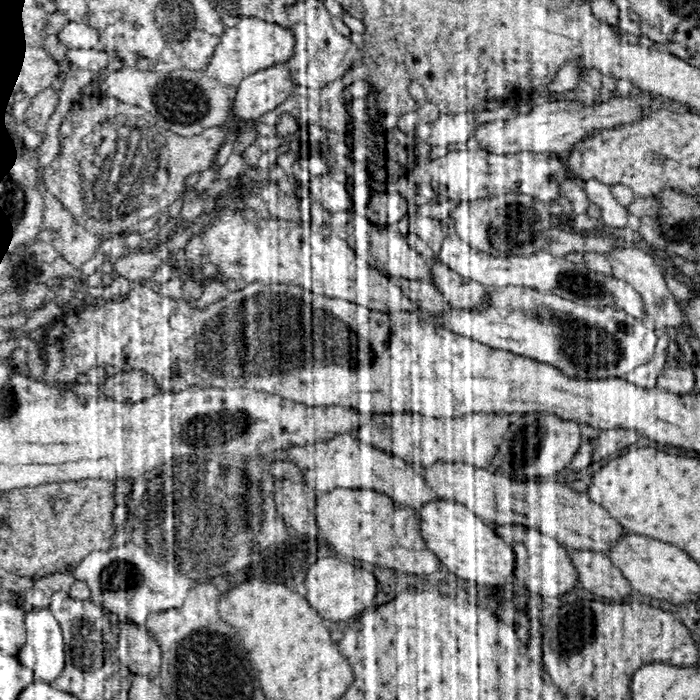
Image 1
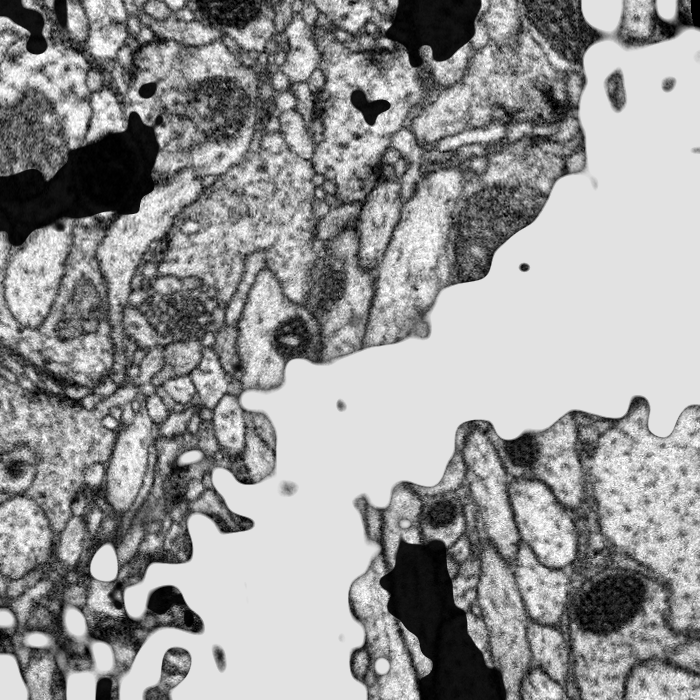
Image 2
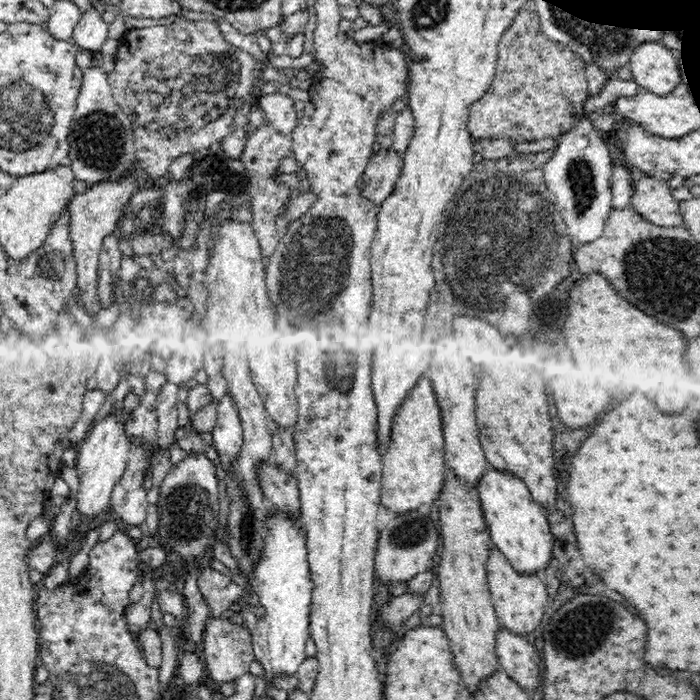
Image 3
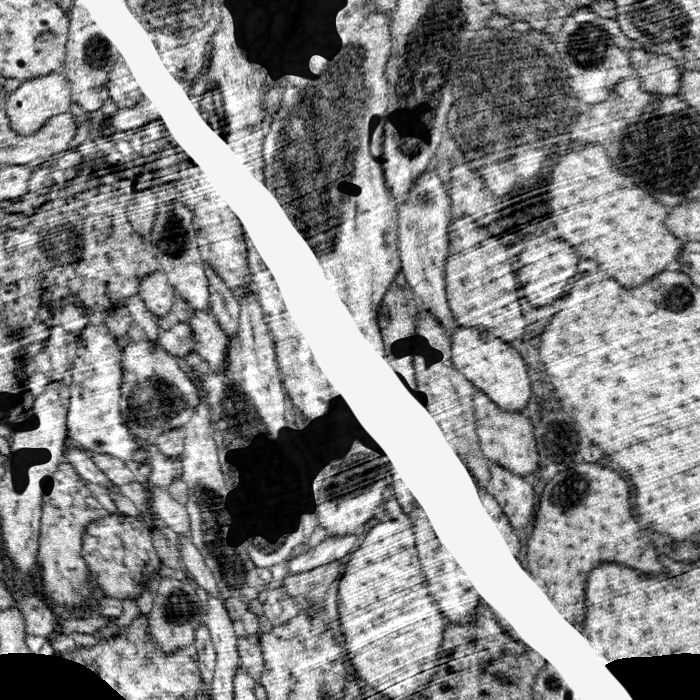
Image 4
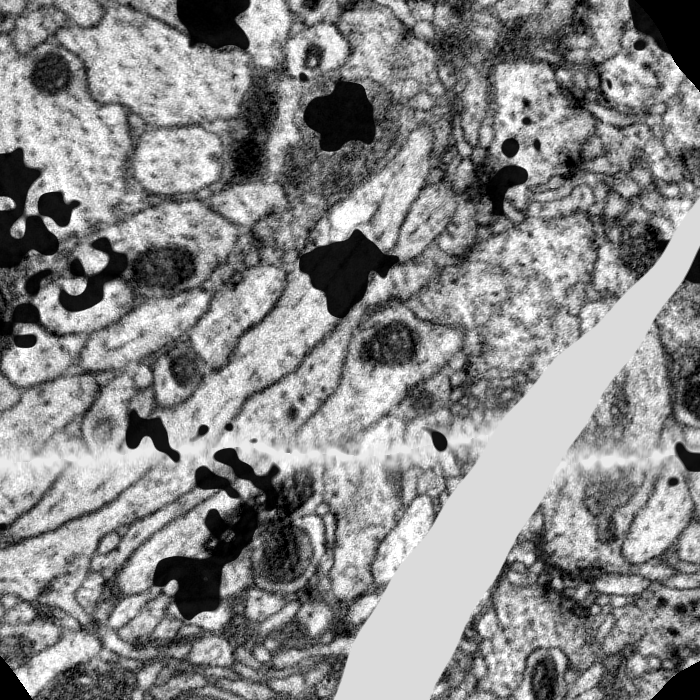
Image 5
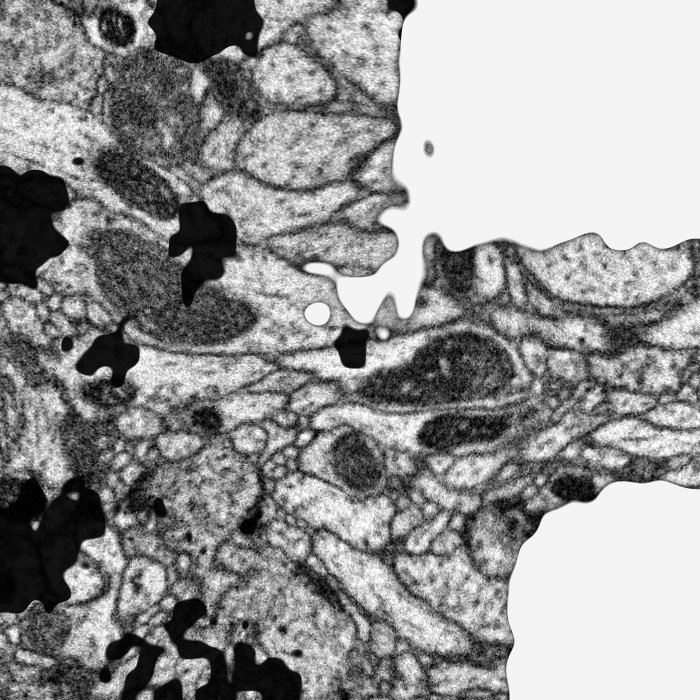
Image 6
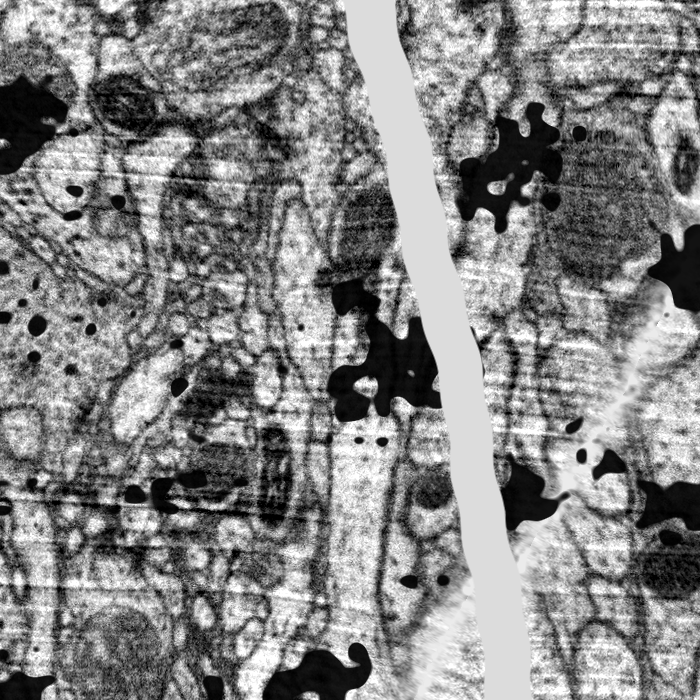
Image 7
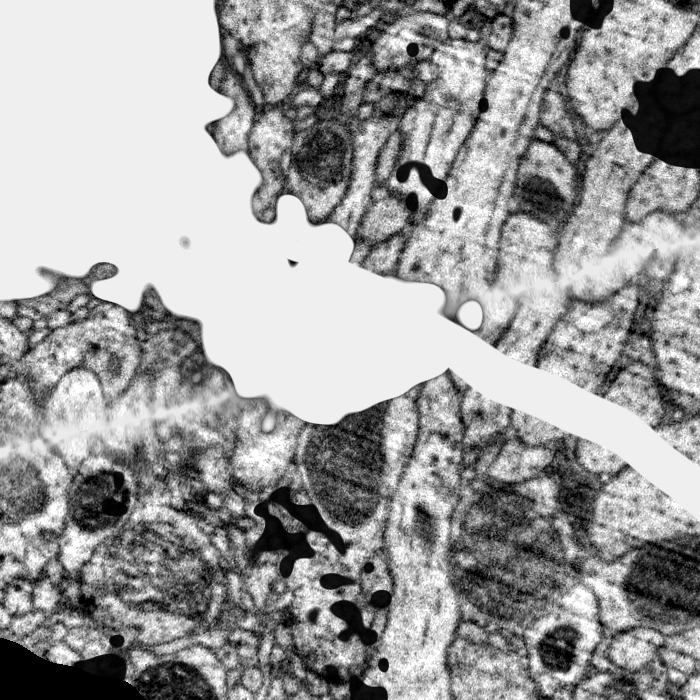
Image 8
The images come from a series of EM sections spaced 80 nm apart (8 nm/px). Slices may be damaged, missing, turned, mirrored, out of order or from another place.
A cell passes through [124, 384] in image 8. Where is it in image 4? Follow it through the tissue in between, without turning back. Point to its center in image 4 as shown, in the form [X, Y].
[13, 183]

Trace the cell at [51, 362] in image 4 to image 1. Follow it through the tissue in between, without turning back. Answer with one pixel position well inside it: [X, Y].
[446, 129]

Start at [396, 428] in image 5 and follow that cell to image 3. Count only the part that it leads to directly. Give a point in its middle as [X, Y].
[227, 437]

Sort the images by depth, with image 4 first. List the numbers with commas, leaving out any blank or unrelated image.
4, 6, 1, 8, 3, 7, 2, 5

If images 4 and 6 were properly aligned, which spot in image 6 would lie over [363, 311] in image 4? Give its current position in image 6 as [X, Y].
[304, 291]

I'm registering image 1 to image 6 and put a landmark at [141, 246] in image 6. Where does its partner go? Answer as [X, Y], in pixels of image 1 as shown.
[234, 370]

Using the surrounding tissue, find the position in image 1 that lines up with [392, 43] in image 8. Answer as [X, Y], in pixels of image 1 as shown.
[645, 276]

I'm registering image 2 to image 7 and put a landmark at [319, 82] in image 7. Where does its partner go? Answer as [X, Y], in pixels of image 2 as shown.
[280, 150]

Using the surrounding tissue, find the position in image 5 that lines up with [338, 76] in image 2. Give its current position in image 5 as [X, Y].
[581, 136]

